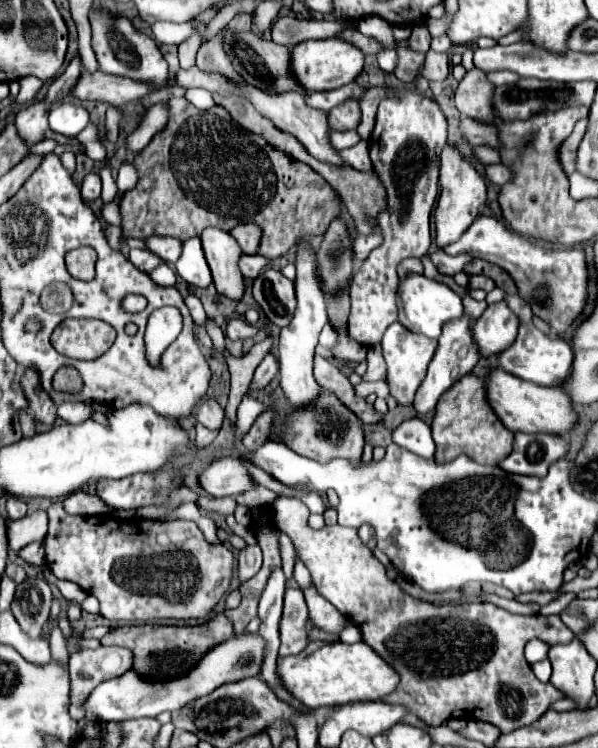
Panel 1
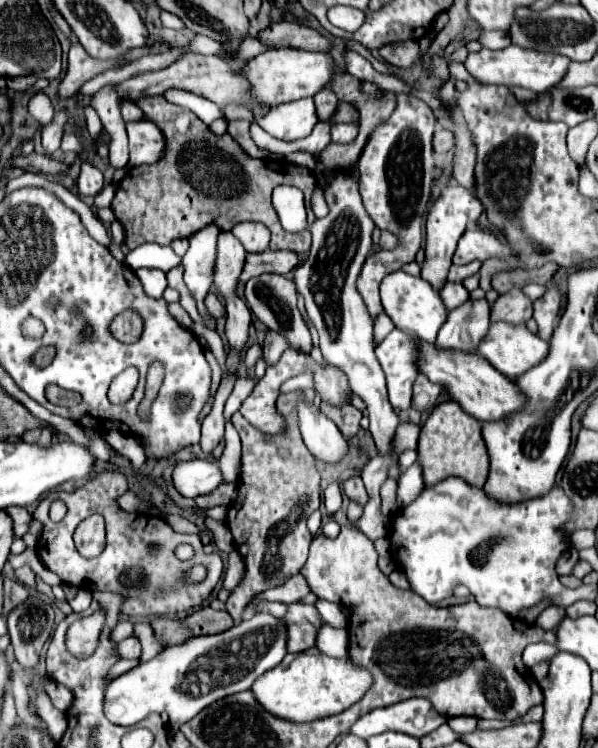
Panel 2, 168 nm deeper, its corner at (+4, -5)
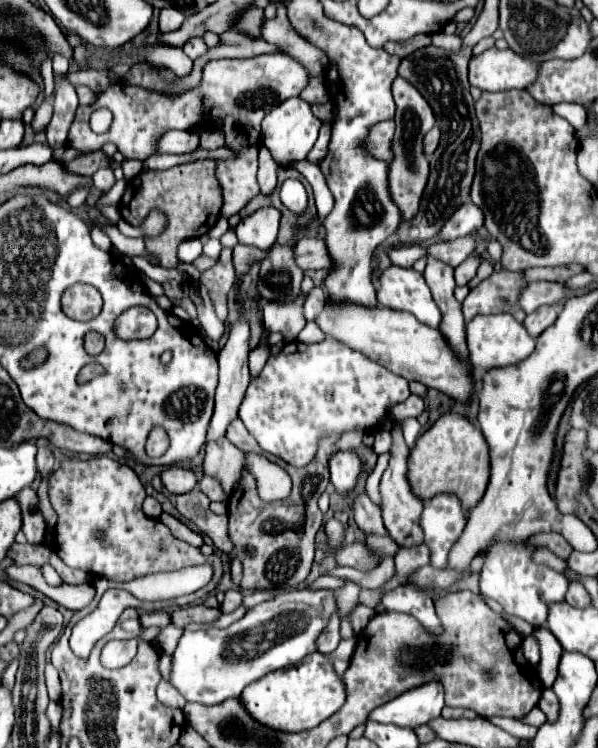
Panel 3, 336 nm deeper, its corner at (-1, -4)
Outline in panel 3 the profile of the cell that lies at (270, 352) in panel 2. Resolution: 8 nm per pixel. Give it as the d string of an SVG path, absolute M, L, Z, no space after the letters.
M300 292L300 296L290 302L264 300L264 304L262 304L264 328L270 332L280 332L284 336L284 340L294 340L306 324L304 314L302 314L304 300L306 300L304 292Z

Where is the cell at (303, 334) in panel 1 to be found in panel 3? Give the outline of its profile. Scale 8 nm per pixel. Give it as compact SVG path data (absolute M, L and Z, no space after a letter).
M336 452L330 458L330 474L332 484L340 496L350 496L358 484L358 476L362 472L362 462L354 452Z

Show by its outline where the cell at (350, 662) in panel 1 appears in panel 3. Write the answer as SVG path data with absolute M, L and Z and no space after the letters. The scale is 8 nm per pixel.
M316 652L306 656L296 666L274 670L264 678L248 684L248 688L244 688L240 694L240 700L244 708L248 708L248 714L256 718L256 722L280 732L302 732L318 726L344 704L344 684L334 674L328 658Z

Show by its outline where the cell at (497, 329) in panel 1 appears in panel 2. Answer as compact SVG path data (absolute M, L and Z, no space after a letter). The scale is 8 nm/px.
M511 289L509 293L499 295L497 301L491 305L491 323L503 321L509 325L519 325L527 323L531 315L531 301L523 295L521 289Z

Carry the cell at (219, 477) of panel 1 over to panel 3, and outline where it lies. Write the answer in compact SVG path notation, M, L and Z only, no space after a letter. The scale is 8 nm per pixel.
M180 466L164 468L160 472L160 480L170 494L186 494L196 486L196 474Z

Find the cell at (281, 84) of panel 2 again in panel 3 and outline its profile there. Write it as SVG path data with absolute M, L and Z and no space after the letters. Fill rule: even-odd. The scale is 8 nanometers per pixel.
M282 52L260 54L242 60L210 60L202 70L198 86L186 90L180 96L148 92L128 82L116 82L96 96L92 106L78 106L76 118L68 130L68 146L80 154L100 150L106 142L114 142L126 158L148 158L156 152L160 136L170 130L192 130L192 128L214 128L222 132L224 146L234 152L232 158L216 160L216 176L222 186L222 216L230 218L238 214L256 194L256 170L260 150L260 122L266 110L282 104L284 100L298 96L308 84L308 70ZM98 108L108 108L114 114L112 128L106 134L94 134L90 130L90 114Z

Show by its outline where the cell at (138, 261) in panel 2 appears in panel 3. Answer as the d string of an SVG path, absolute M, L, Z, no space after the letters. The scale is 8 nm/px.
M198 238L194 240L184 240L180 246L178 246L178 258L182 262L194 262L198 256L202 254L202 244Z

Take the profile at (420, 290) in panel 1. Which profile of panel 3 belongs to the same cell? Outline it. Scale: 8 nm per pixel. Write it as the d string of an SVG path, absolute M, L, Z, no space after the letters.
M390 266L380 274L380 288L376 298L382 306L414 314L420 322L436 328L440 324L440 310L432 300L424 276L416 270Z

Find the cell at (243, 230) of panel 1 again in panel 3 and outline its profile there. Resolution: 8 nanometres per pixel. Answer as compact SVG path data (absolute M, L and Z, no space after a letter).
M260 208L254 214L240 220L236 226L236 236L240 244L256 246L260 250L268 250L278 236L280 212L276 208Z

